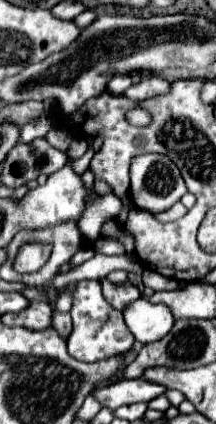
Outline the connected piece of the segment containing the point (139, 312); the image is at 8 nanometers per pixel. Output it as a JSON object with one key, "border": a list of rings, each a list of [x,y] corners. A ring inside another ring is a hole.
{"border":[[[138,298],[126,308],[124,320],[134,338],[142,344],[150,344],[166,336],[176,322],[168,306],[150,304],[146,298]]]}

